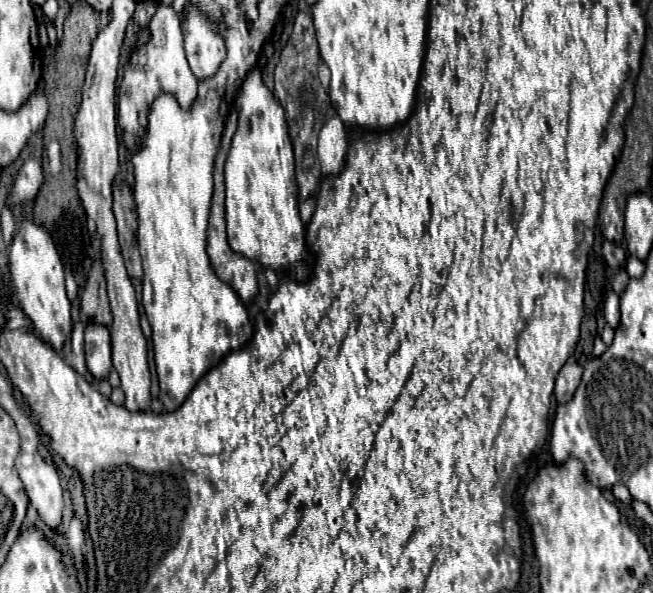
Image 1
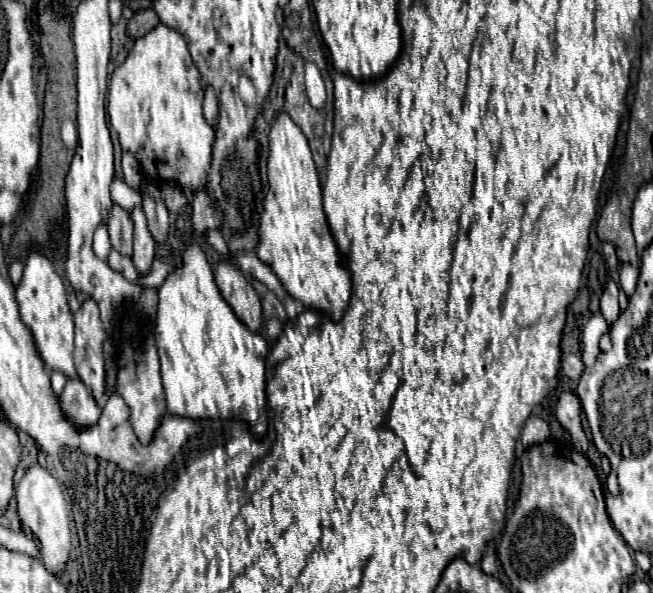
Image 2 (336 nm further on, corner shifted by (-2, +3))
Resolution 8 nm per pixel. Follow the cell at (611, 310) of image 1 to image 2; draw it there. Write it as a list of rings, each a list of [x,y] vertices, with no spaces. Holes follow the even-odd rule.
[[[609,282],[605,292],[602,292],[601,296],[601,314],[603,318],[613,324],[617,318],[619,318],[619,304],[617,304],[617,294],[619,294],[619,288],[617,284]]]

